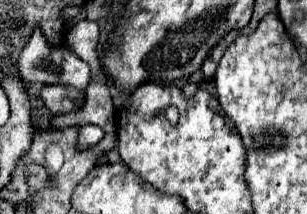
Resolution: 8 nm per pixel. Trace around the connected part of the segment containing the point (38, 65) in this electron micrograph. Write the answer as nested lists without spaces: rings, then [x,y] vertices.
[[[35,30],[25,44],[21,56],[19,56],[19,74],[25,82],[47,82],[47,84],[61,84],[65,88],[77,88],[85,90],[91,82],[91,70],[89,66],[79,60],[73,52],[69,52],[65,46],[61,48],[51,48],[41,34],[41,30]]]

